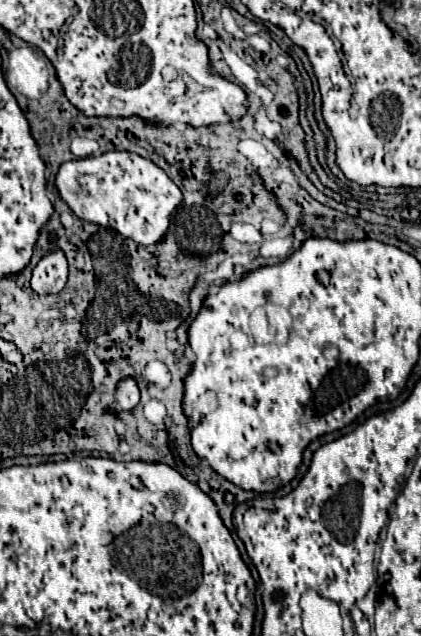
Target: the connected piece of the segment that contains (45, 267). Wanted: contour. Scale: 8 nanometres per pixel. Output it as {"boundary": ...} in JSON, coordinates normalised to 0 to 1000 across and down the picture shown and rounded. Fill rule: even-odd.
{"boundary":[[[145,395],[107,401],[78,423],[74,451],[93,464],[140,461],[162,439],[162,412]]]}

